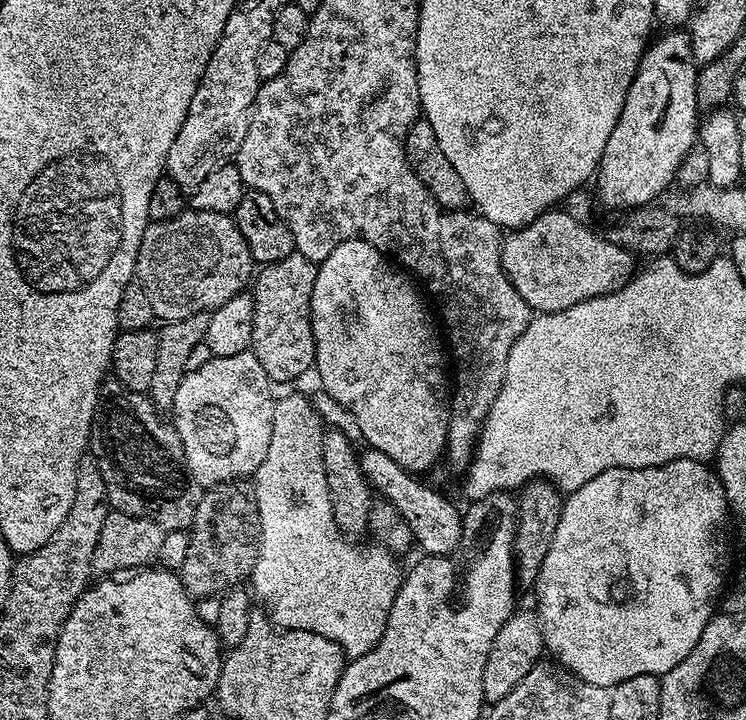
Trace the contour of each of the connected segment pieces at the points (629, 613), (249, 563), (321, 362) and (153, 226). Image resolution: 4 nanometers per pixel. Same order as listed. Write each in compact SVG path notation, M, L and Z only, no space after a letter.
M675 460L649 468L602 470L602 474L586 482L586 486L567 493L558 530L554 534L554 543L546 554L546 562L542 562L542 570L534 585L534 608L540 618L540 629L544 631L547 655L578 678L609 690L626 682L626 678L638 678L638 674L663 677L665 672L674 670L674 666L678 666L678 662L682 662L682 658L686 658L686 654L694 650L698 638L702 638L702 630L706 630L721 599L720 587L724 584L724 571L728 568L728 536L724 533L724 523L729 523L729 520L728 499L720 477L703 460Z
M244 482L213 484L201 495L190 529L190 551L178 569L180 581L193 598L219 597L251 577L260 553L260 515L256 493L246 485Z
M347 240L338 246L334 246L334 250L330 250L330 254L326 254L326 258L319 261L314 278L314 290L310 298L312 333L316 347L314 372L315 375L320 375L319 387L331 398L336 399L353 416L355 431L358 430L364 435L365 441L363 443L367 447L382 450L382 454L390 454L390 458L394 458L394 462L398 462L398 466L402 466L413 474L424 474L420 472L434 467L439 460L441 463L448 447L448 423L452 409L450 403L450 360L446 355L446 340L438 327L437 317L434 312L434 317L432 317L432 312L424 305L424 300L420 297L419 291L421 292L421 289L377 248L367 244L365 240Z
M185 210L172 220L158 220L149 223L138 250L135 279L146 290L150 298L153 317L157 321L167 322L190 318L190 314L211 313L222 302L230 302L239 292L249 287L254 276L254 261L250 246L238 230L235 219L229 214L198 212Z

